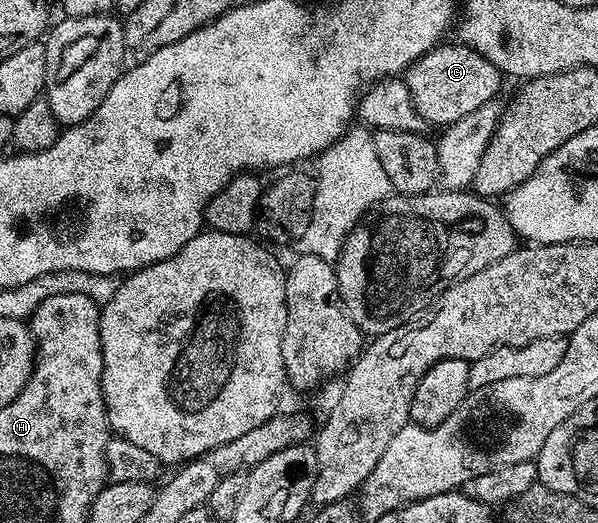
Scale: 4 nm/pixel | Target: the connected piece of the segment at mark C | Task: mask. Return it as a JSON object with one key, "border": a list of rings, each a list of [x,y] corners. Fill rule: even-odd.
{"border":[[[438,44],[434,50],[414,62],[403,75],[405,87],[413,97],[419,116],[430,127],[436,128],[450,126],[455,120],[463,120],[467,112],[475,112],[475,108],[494,101],[503,81],[497,66],[479,52],[464,44],[445,45]]]}

